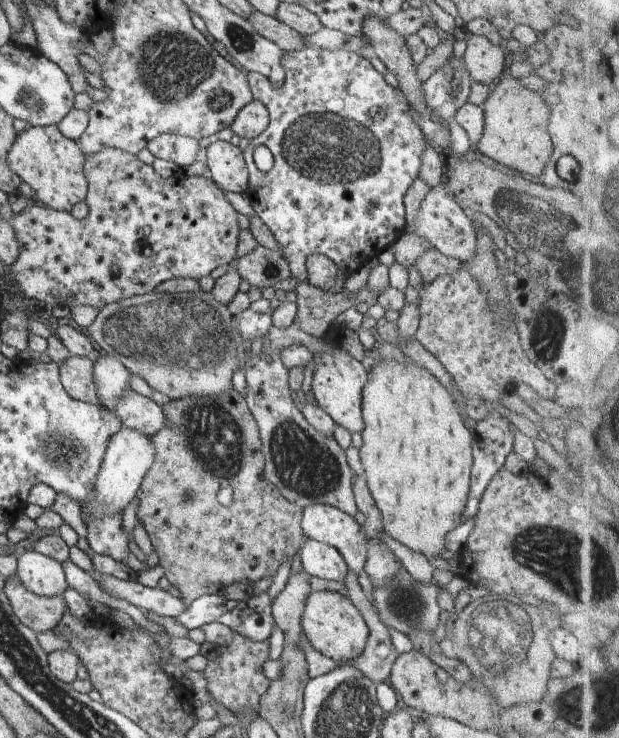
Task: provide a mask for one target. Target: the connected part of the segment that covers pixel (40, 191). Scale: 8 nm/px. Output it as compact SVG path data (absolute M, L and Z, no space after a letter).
M57 125L30 127L17 135L8 153L8 166L34 190L37 204L44 204L46 208L70 212L78 202L85 200L88 190L87 178L83 171L85 154L77 141L65 137Z

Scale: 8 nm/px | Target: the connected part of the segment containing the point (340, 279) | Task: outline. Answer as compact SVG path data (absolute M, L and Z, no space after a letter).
M310 255L307 260L307 281L329 293L340 293L345 288L346 276L342 276L336 263L327 256Z

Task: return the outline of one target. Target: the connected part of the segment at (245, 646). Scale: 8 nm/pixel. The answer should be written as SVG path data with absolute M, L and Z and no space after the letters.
M238 633L234 634L232 642L223 649L222 656L215 661L208 661L203 670L204 678L208 681L204 691L246 721L248 713L258 714L260 699L269 687L270 681L262 673L262 664L268 660L269 642L268 639L253 641Z

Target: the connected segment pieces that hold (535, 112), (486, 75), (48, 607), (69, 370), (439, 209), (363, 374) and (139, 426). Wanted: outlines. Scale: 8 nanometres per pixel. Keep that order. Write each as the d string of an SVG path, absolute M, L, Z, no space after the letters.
M513 75L502 77L482 105L485 127L477 147L492 160L520 172L540 176L552 154L548 125L550 106L540 94L520 83Z
M471 35L463 56L471 80L488 85L500 78L506 62L503 49L494 46L485 36Z
M17 574L13 580L6 580L5 593L18 620L35 633L52 630L68 609L62 595L41 597L32 594L22 586Z
M70 355L60 364L58 376L72 398L100 405L92 376L93 361L87 356Z
M445 185L431 188L421 202L419 213L415 218L414 232L428 240L431 248L440 251L444 256L459 260L462 266L472 261L477 250L477 230L469 212L464 211L452 194L446 192Z
M349 358L342 364L318 364L312 374L312 392L318 401L319 407L324 410L336 425L340 424L351 433L362 432L363 421L362 391L369 377L369 371L358 360Z
M130 390L119 403L110 408L120 418L123 427L139 430L149 437L165 427L163 408L136 391Z

